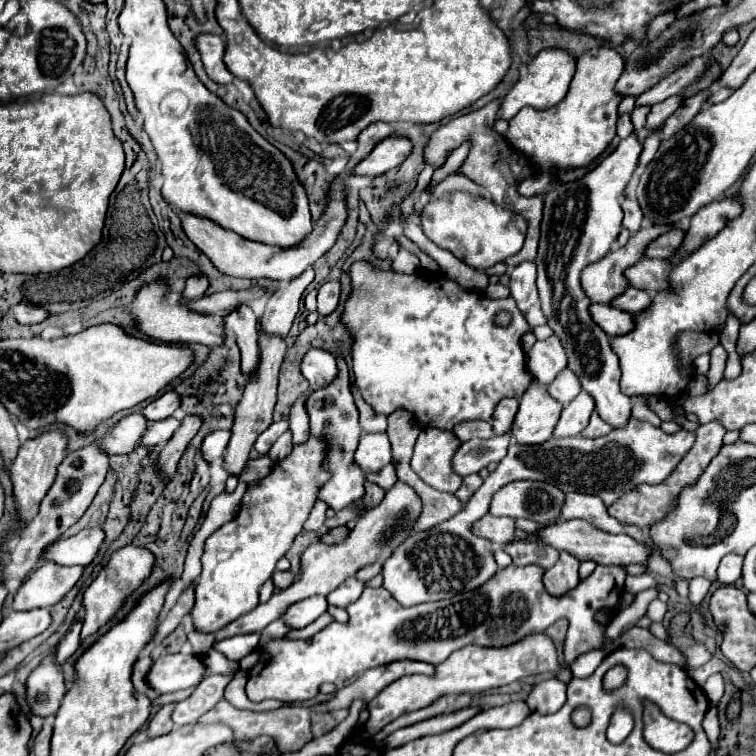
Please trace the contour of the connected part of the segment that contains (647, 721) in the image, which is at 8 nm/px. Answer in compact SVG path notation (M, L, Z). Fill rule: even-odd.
M645 701L643 703L643 737L653 749L659 749L663 753L677 753L691 743L693 731L687 725L681 725L665 717L655 703Z

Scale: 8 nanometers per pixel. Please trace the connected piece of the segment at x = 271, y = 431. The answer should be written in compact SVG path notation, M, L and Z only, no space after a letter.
M273 421L259 437L257 437L257 441L255 441L255 449L257 449L257 453L267 453L269 449L271 449L271 445L277 441L277 437L287 429L289 425L287 425L287 421Z

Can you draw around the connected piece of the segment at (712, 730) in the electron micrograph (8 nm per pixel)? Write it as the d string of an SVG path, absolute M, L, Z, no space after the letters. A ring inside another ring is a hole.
M711 707L703 719L703 729L711 741L711 745L717 745L717 737L719 737L719 719L717 719L717 707Z

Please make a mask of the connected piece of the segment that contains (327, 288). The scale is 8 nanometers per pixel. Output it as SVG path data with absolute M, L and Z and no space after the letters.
M339 281L325 283L317 295L317 313L321 317L331 315L339 305L339 297L341 297L341 283Z

